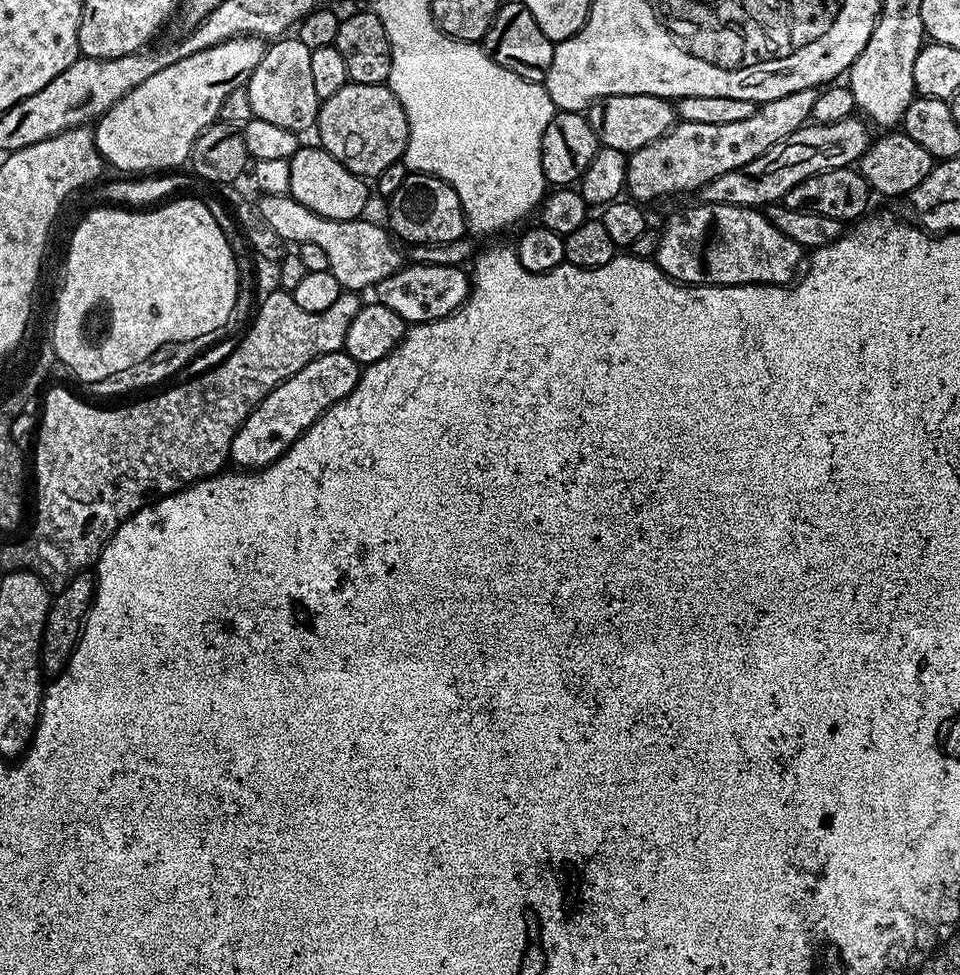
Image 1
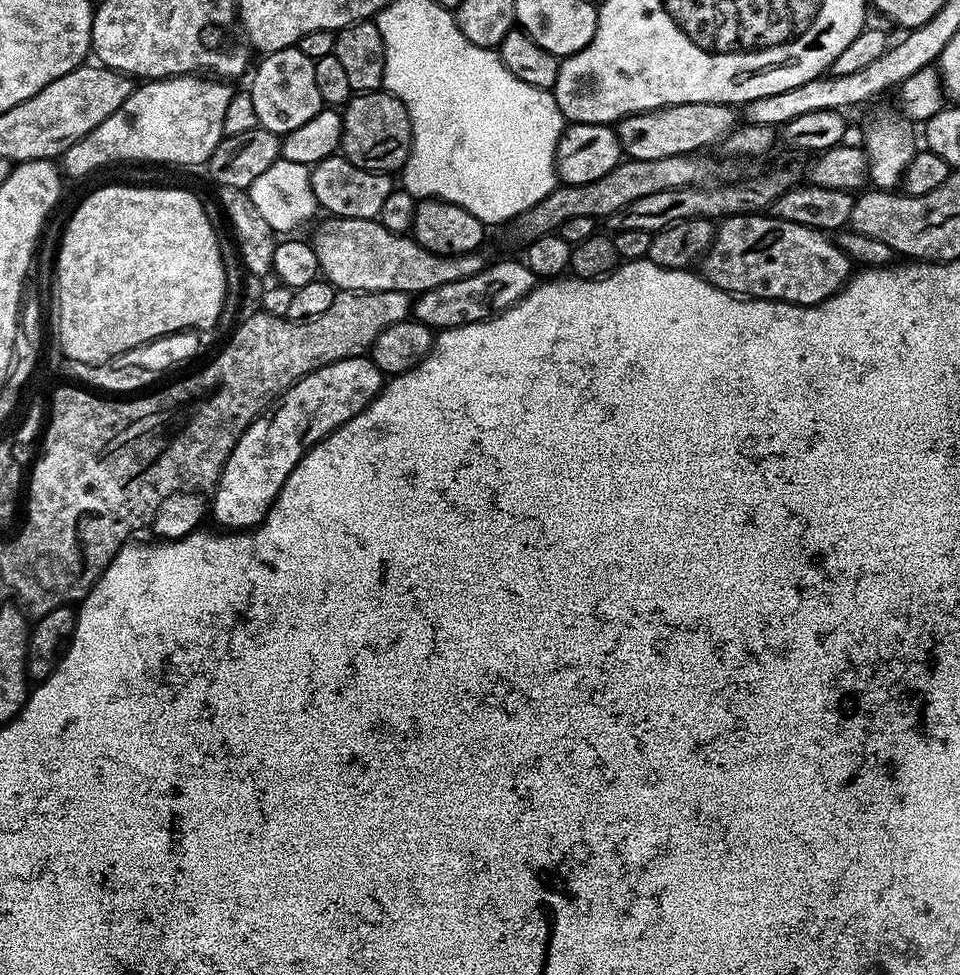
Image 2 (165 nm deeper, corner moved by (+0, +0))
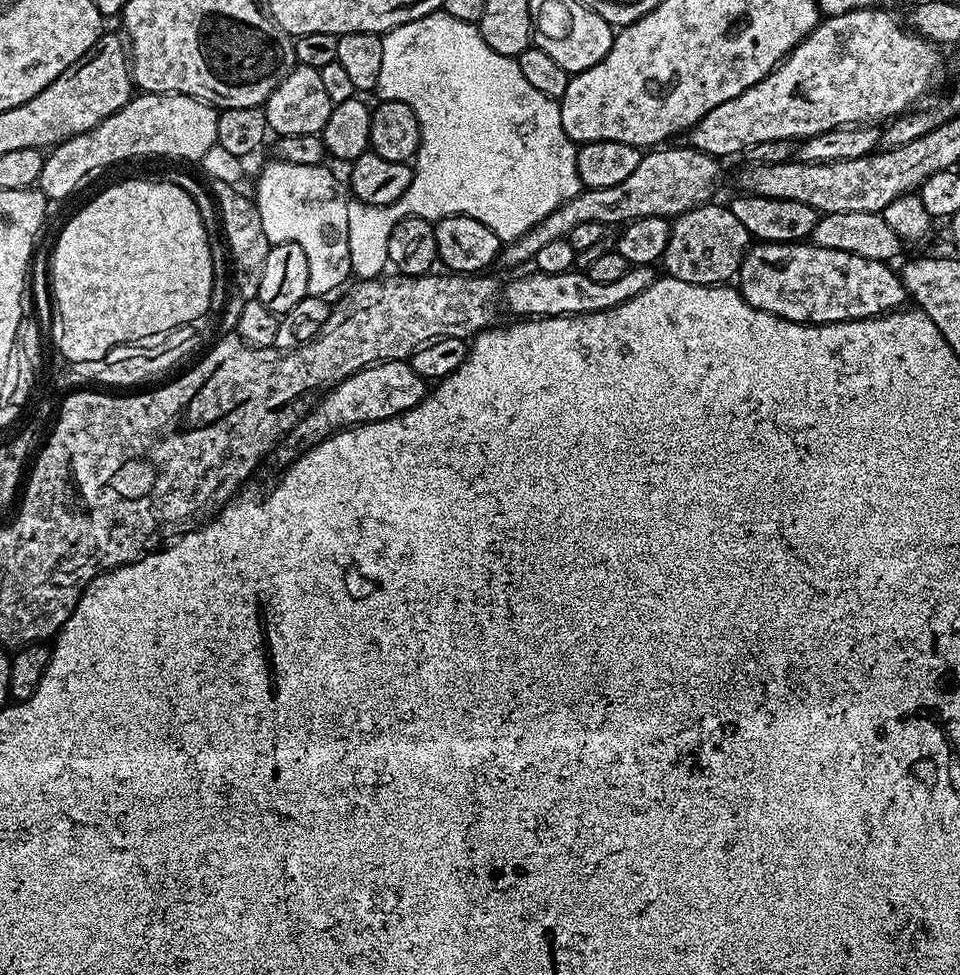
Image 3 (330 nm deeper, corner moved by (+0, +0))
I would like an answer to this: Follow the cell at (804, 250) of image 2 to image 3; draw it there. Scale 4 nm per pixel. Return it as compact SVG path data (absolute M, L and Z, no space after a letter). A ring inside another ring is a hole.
M811 242L753 243L743 254L738 273L739 280L738 291L746 302L750 302L750 306L799 324L829 324L844 320L868 319L899 309L908 298L900 277L885 261L862 258L861 255L852 254L850 251L820 247Z

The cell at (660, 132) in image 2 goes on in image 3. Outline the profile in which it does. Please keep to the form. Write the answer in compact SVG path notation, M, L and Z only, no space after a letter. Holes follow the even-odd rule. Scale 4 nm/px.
M855 8L853 12L844 12L841 16L828 16L823 23L817 26L800 43L800 47L796 51L792 52L782 63L777 65L777 68L766 79L758 81L754 86L747 88L742 94L730 98L730 102L722 102L718 106L714 106L714 110L707 112L700 121L692 125L690 129L690 135L692 135L692 140L690 140L691 147L704 152L707 156L723 158L723 156L732 156L735 152L742 151L743 148L748 150L753 145L770 142L771 140L779 140L781 142L796 140L795 142L803 142L810 136L820 136L823 132L832 132L835 128L841 126L858 126L863 122L880 120L883 116L895 118L908 112L919 101L916 99L928 88L928 79L931 78L932 71L936 68L937 49L929 41L925 40L923 36L913 34L911 31L908 31L909 33L903 32L900 29L899 22L892 15L891 11L882 8Z

